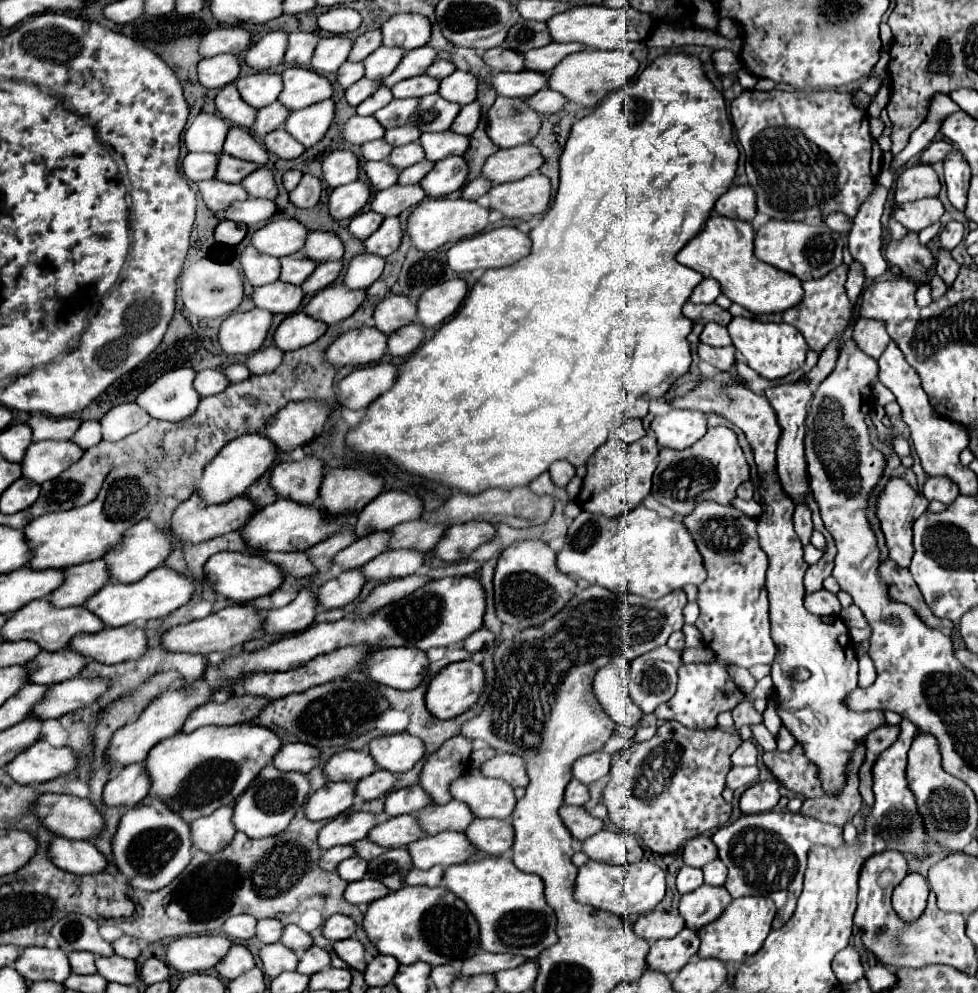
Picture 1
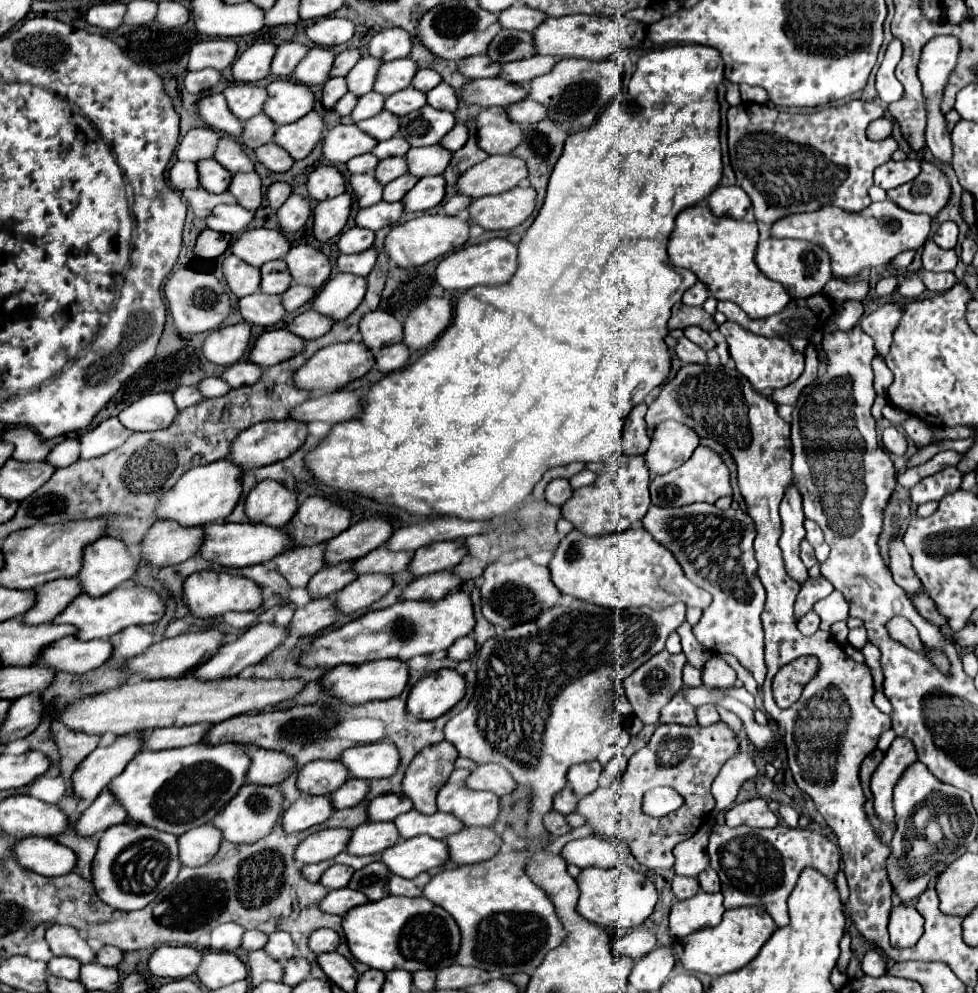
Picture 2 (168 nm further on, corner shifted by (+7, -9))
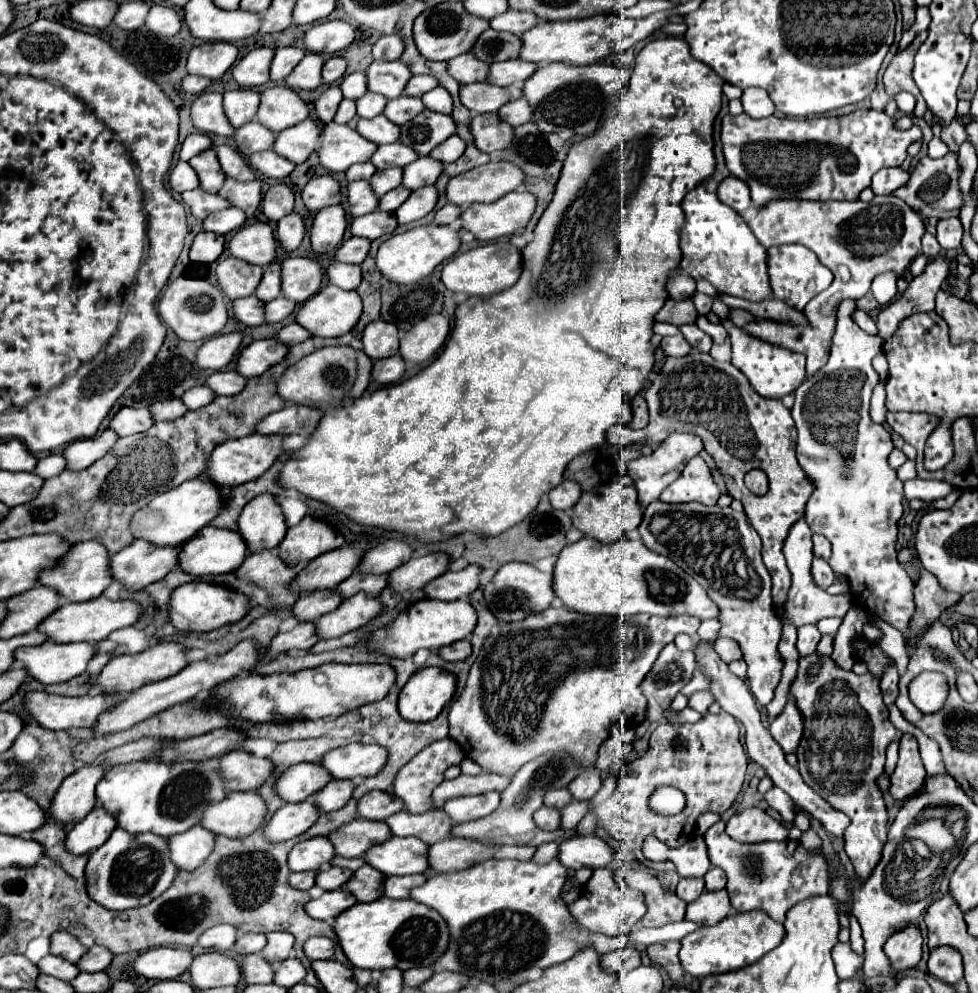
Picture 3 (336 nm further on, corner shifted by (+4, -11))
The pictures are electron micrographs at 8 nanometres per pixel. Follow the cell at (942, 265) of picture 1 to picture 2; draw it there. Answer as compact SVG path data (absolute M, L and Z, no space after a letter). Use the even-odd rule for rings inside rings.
M928 239L922 247L922 265L926 271L932 271L932 273L952 271L956 267L956 261L958 261L958 255L954 249L950 251L940 249L932 239Z

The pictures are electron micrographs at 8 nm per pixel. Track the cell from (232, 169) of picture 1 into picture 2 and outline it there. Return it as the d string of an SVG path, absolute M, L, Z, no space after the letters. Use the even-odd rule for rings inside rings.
M208 159L208 161L198 161L198 175L200 175L200 185L210 191L210 193L224 193L230 185L232 173L228 173L218 161Z

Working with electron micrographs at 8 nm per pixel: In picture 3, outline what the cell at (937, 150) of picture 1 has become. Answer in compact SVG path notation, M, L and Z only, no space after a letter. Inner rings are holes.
M891 167L891 169L883 169L873 177L873 193L875 195L891 195L895 189L903 187L909 181L909 171L901 169L901 167Z

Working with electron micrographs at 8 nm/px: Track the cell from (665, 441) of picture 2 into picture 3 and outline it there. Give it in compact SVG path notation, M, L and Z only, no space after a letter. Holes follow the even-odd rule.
M669 433L669 437L647 457L639 457L627 463L627 475L633 479L637 491L639 491L639 501L643 507L647 507L651 501L659 499L661 491L671 485L687 465L691 457L695 457L699 451L703 451L703 441L697 435L691 433Z

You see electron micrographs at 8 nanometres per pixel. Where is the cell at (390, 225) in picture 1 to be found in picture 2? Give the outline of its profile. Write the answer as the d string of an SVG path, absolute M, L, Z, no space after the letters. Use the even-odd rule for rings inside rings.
M368 249L360 255L340 255L336 259L336 269L340 273L352 273L352 275L366 277L372 271L374 263L376 263L376 251Z

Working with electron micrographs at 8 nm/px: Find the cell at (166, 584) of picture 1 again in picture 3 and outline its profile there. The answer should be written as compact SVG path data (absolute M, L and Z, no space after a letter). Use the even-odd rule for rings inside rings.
M97 597L91 601L83 601L83 603L61 605L51 617L47 617L37 627L37 631L45 631L47 635L51 635L51 641L57 641L57 643L73 643L73 641L99 643L99 641L107 639L111 631L137 623L141 619L141 615L143 615L143 607L137 601L131 601L131 599L111 601L107 597Z

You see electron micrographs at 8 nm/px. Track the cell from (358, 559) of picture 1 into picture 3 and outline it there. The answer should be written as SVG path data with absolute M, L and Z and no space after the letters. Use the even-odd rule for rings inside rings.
M335 589L305 591L299 601L293 605L293 615L297 621L315 621L321 615L337 609L343 597Z

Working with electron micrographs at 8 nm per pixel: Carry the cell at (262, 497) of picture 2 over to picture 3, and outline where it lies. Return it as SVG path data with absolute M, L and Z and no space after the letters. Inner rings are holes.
M261 493L251 499L239 517L239 533L251 553L277 547L287 533L285 515L273 495Z

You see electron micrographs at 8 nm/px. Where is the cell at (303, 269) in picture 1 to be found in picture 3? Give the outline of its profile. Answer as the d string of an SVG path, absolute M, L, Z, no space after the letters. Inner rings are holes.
M271 263L271 265L265 267L263 279L261 279L255 295L263 303L269 303L269 301L273 301L275 297L281 295L281 265L279 263Z

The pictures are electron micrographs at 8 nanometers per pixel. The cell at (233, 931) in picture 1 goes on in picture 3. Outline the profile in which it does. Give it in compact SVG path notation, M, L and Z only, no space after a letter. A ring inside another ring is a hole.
M215 925L199 937L199 945L213 951L229 951L237 941L237 929L231 925Z

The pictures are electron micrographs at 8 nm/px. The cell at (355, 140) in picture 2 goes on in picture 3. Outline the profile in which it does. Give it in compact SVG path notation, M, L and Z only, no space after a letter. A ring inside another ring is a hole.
M335 121L327 123L321 133L319 161L329 173L347 171L353 163L369 161L377 145L361 137L349 125L339 125Z

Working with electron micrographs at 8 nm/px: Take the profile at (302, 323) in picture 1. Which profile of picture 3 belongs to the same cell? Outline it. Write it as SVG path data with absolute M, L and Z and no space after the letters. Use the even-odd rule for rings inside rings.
M261 339L245 347L237 359L237 371L243 377L259 377L287 355L287 347L279 339Z

